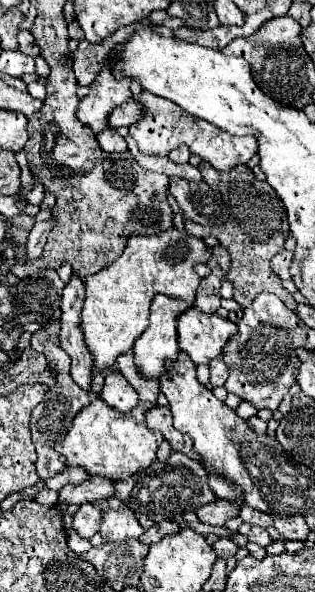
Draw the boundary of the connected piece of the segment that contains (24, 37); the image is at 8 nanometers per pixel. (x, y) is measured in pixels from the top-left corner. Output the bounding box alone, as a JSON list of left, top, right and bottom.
[18,31,40,57]

